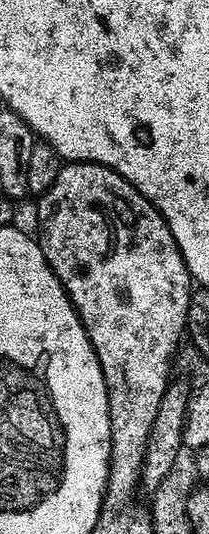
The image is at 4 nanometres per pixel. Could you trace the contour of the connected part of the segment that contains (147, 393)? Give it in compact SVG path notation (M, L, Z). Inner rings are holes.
M69 162L53 178L53 183L45 190L41 203L37 206L37 226L41 229L39 241L41 251L51 264L55 276L63 284L75 312L81 318L83 328L91 340L91 348L95 348L95 356L99 360L99 368L103 372L103 380L107 384L107 400L109 401L109 415L111 416L111 434L115 430L152 430L155 416L158 415L160 401L163 400L164 392L171 383L169 369L175 366L173 353L181 342L181 334L186 333L189 321L189 286L191 279L189 269L175 244L175 236L171 236L171 228L163 220L163 216L154 211L150 202L138 192L123 176L119 176L109 166L101 166L97 162Z

